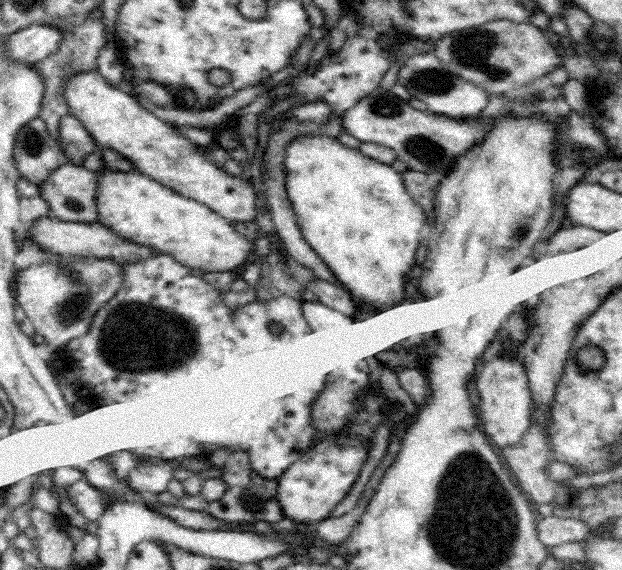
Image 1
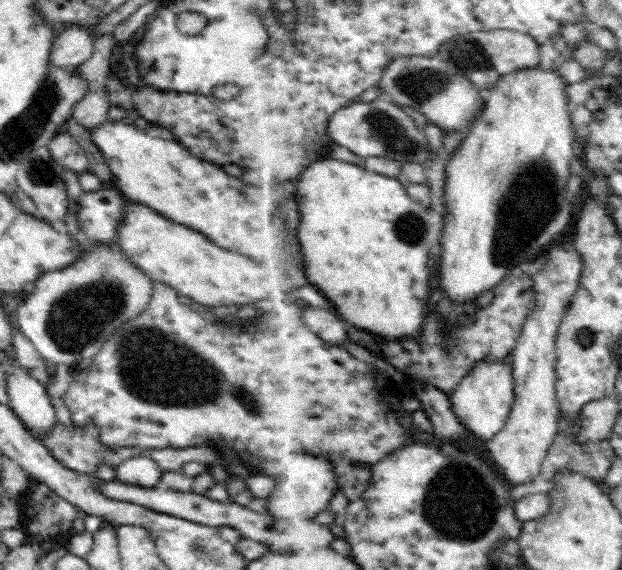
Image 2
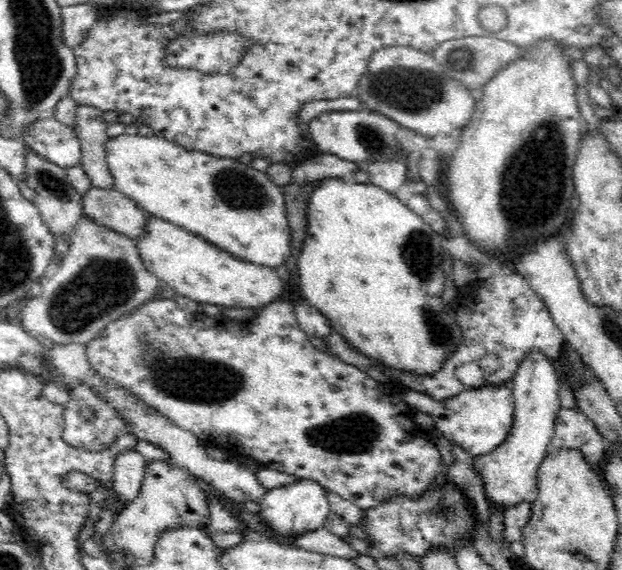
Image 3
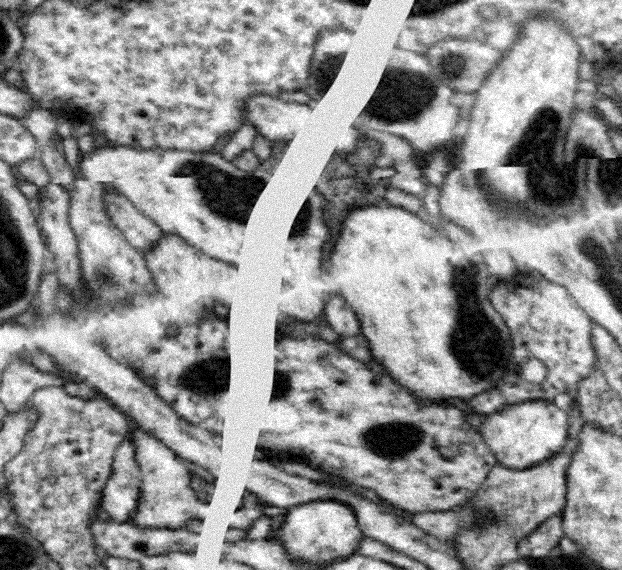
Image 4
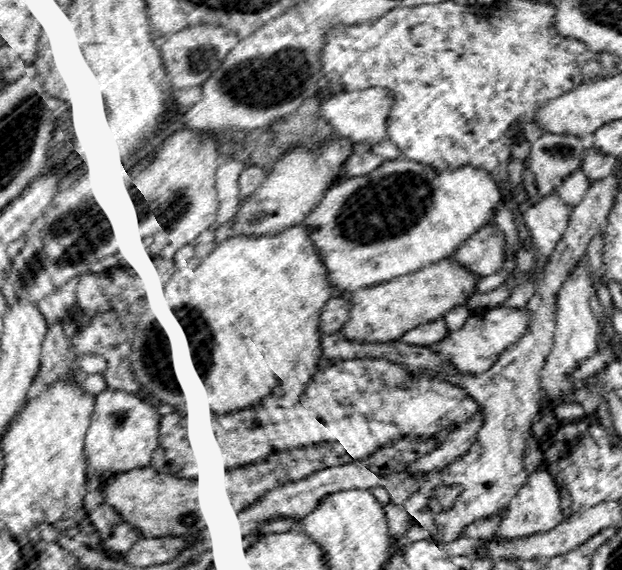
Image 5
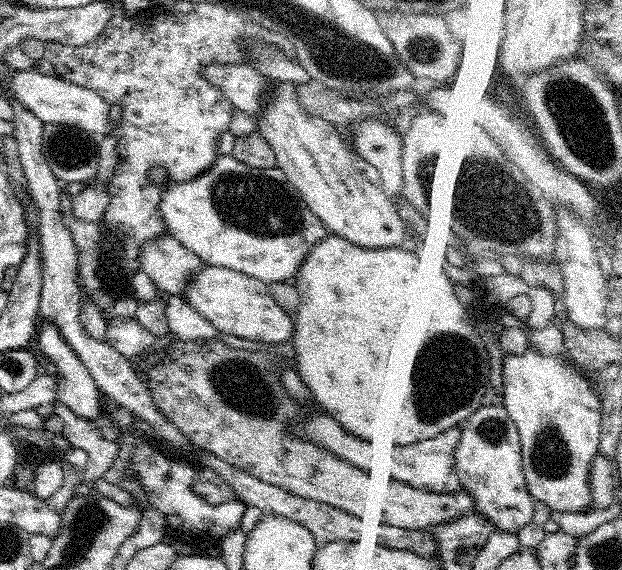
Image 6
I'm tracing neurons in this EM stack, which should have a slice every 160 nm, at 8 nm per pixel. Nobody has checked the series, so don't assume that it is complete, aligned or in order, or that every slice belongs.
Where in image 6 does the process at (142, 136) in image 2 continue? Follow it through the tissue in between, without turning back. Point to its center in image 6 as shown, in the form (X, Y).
(249, 220)

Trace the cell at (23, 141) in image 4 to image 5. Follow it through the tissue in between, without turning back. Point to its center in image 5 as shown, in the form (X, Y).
(615, 138)

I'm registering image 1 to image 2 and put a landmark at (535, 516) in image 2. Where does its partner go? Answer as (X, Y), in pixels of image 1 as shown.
(542, 541)

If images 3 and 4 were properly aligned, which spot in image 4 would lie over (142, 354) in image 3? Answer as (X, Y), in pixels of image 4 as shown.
(151, 348)

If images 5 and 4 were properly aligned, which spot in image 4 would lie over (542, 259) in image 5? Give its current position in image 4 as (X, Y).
(100, 253)

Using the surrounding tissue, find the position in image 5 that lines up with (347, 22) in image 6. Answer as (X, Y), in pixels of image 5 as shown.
(291, 26)

